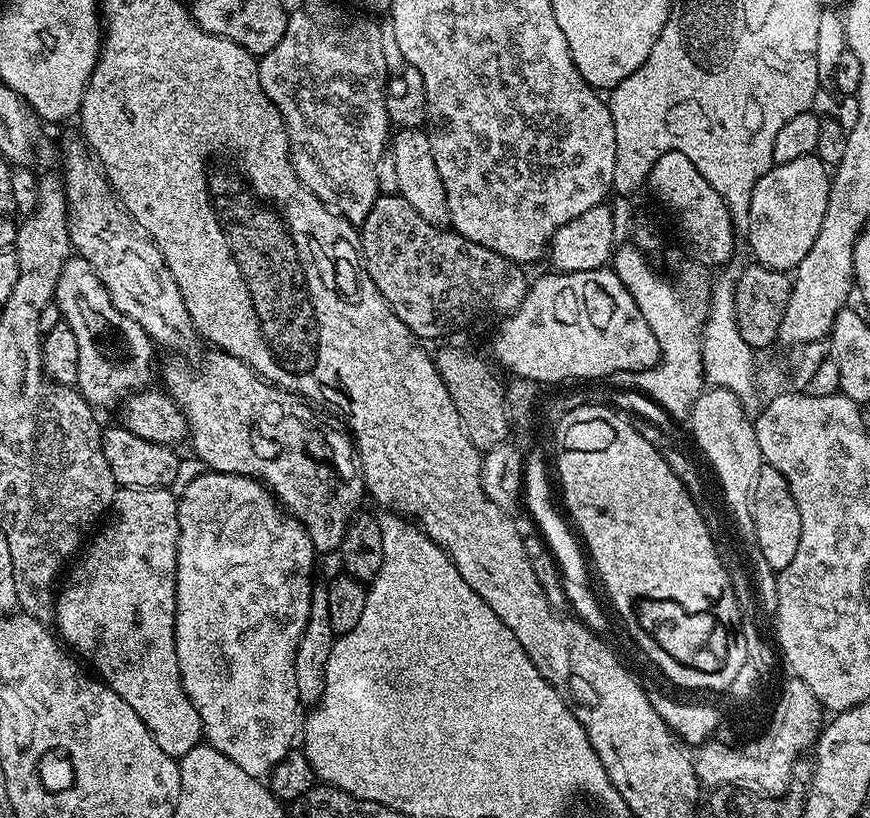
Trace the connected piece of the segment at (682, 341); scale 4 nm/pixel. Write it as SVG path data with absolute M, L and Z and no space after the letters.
M624 242L613 251L610 264L638 304L642 318L649 323L650 330L658 338L661 361L644 371L615 372L610 377L610 382L619 389L634 389L644 393L663 407L673 419L687 419L692 413L694 402L706 388L701 342L704 324L712 306L713 269L711 265L687 259L676 274L678 284L675 287L662 278L647 260L647 255L634 244Z

